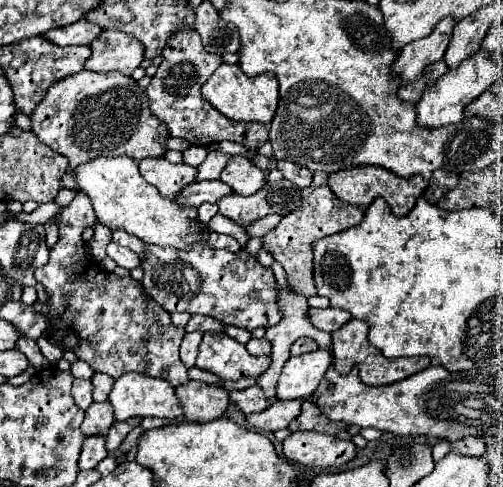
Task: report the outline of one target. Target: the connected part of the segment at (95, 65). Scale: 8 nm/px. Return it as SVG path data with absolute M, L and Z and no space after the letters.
M105 30L91 44L91 58L85 68L93 72L121 72L131 74L143 62L143 44L119 30Z

